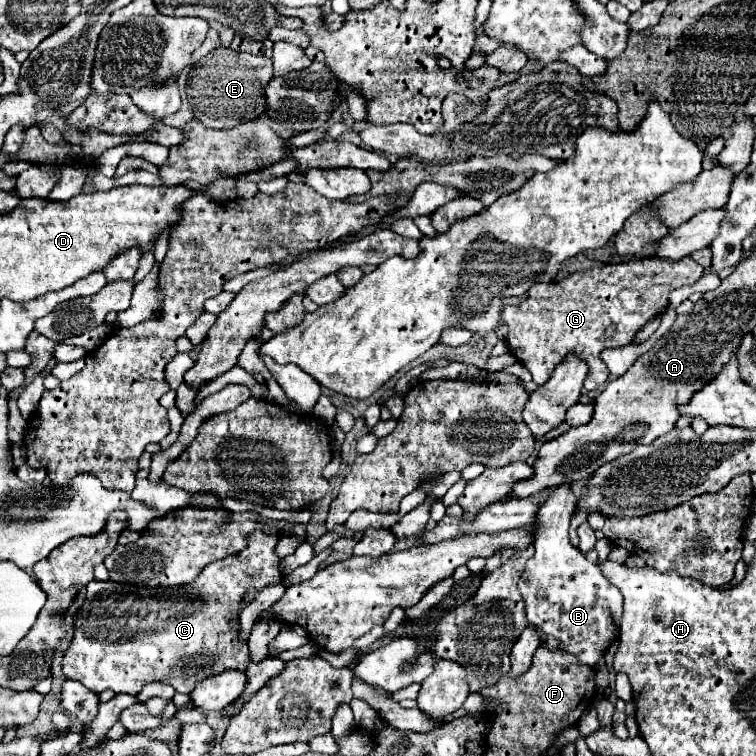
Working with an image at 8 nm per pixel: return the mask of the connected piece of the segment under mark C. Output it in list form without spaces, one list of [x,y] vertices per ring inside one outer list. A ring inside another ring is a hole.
[[[256,531],[256,535],[252,535],[252,543],[248,543],[248,549],[244,549],[244,555],[210,563],[196,581],[186,583],[184,587],[146,591],[138,587],[128,589],[114,581],[90,581],[86,585],[86,601],[80,607],[80,613],[74,617],[74,641],[70,641],[70,647],[62,655],[62,673],[80,681],[94,693],[112,689],[114,693],[136,695],[146,683],[152,681],[164,681],[178,693],[190,693],[192,687],[208,675],[216,675],[226,669],[244,671],[250,665],[248,645],[238,641],[238,633],[230,631],[226,621],[234,615],[248,589],[260,591],[264,585],[280,579],[280,559],[274,553],[276,541],[278,535]],[[248,575],[258,575],[258,579],[250,581]]]

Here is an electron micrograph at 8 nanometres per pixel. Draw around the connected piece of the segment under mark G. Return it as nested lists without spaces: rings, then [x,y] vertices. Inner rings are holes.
[[[648,257],[578,271],[560,283],[536,283],[520,305],[504,307],[502,311],[508,325],[508,347],[512,355],[528,367],[536,385],[546,383],[556,363],[560,363],[566,353],[574,351],[590,369],[584,389],[598,391],[610,375],[600,359],[600,351],[628,345],[648,319],[666,311],[670,291],[694,285],[702,273],[704,269],[692,257],[680,261]],[[610,325],[616,325],[616,335],[606,339],[604,329]]]

